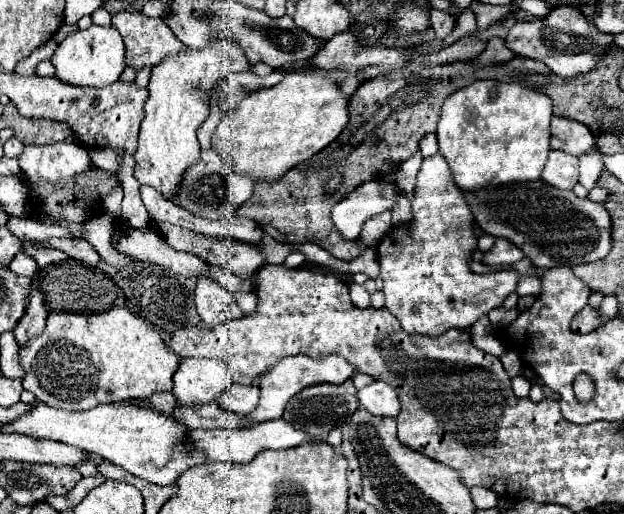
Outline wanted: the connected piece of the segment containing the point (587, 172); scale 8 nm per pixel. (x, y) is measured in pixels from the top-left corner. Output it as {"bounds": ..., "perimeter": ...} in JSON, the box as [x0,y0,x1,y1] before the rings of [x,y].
{"bounds":[579,152,605,190],"perimeter":[[[593,152],[593,154],[585,154],[579,158],[579,182],[591,190],[597,186],[597,180],[601,178],[601,172],[605,170],[605,164],[603,164],[603,158],[599,152]]]}

